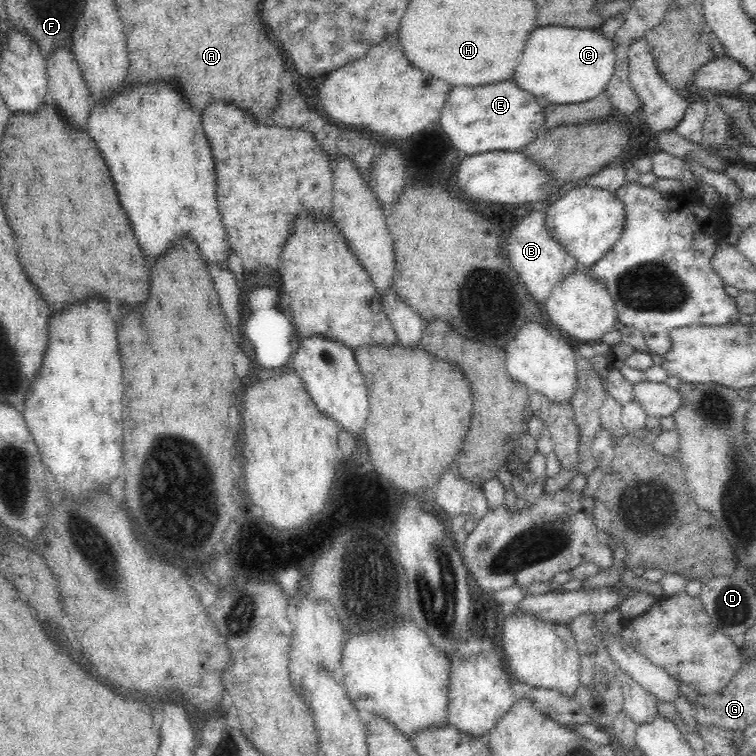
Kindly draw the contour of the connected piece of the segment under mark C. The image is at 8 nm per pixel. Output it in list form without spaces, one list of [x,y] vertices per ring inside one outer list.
[[[542,26],[530,32],[518,66],[514,68],[514,82],[520,90],[532,94],[540,106],[546,104],[581,103],[605,90],[615,71],[615,50],[613,40],[605,39],[599,28],[570,28],[560,26]]]

